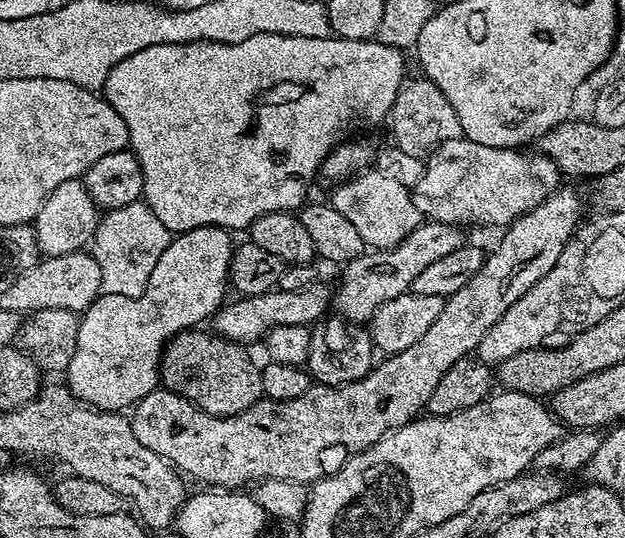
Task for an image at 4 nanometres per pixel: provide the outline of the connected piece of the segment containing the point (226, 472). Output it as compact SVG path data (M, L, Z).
M560 187L555 193L548 195L548 199L544 199L544 203L540 203L540 207L534 207L532 211L528 211L524 216L515 219L511 225L505 226L503 233L506 234L499 239L498 246L494 250L489 250L486 253L486 262L480 267L480 271L476 271L476 275L472 275L472 279L468 279L468 283L464 283L464 287L460 287L460 291L456 291L450 297L445 298L443 310L440 311L440 315L437 316L436 321L432 323L432 327L428 328L428 331L420 339L416 340L416 343L408 347L407 350L387 356L384 359L387 361L379 360L370 373L364 375L364 379L360 379L356 383L344 383L343 385L320 385L314 383L311 384L308 391L304 391L304 395L300 395L300 399L292 399L291 401L263 399L257 401L252 407L248 407L248 411L244 411L240 415L232 415L231 417L213 417L211 413L205 413L204 410L195 407L188 399L176 395L171 389L157 387L150 394L144 395L133 406L130 426L132 427L132 431L136 431L136 439L140 439L140 443L144 443L144 447L148 447L148 451L156 451L156 455L160 455L166 461L170 462L175 469L181 471L187 478L195 477L198 481L207 481L210 484L207 486L221 487L226 491L234 491L239 487L246 487L246 484L249 486L251 483L267 481L268 479L288 479L289 481L301 481L303 483L313 483L322 480L323 477L340 468L345 463L348 455L353 455L359 453L362 449L372 447L372 443L376 443L385 433L390 432L391 429L399 429L399 427L406 425L409 421L415 420L423 412L424 407L429 406L432 399L432 391L436 391L436 383L440 383L440 379L444 379L448 367L452 367L452 363L456 363L462 357L471 356L477 350L479 343L484 339L484 335L488 335L488 331L494 326L496 319L500 319L500 315L504 315L504 311L508 311L508 307L512 307L512 303L516 303L516 299L520 299L520 295L524 295L524 291L531 289L536 282L544 279L544 275L548 275L548 271L552 271L552 267L556 267L556 259L560 259L560 251L564 251L564 247L570 242L575 229L578 228L580 222L583 220L582 205L584 209L583 198L582 201L578 198L576 190Z

